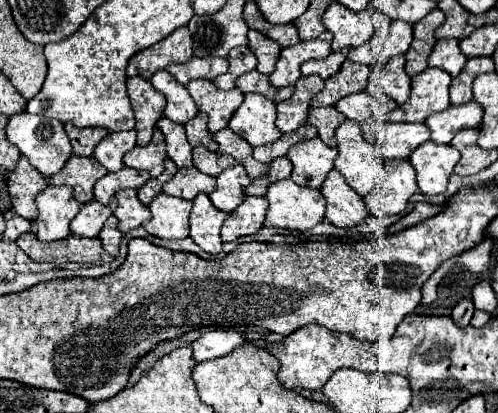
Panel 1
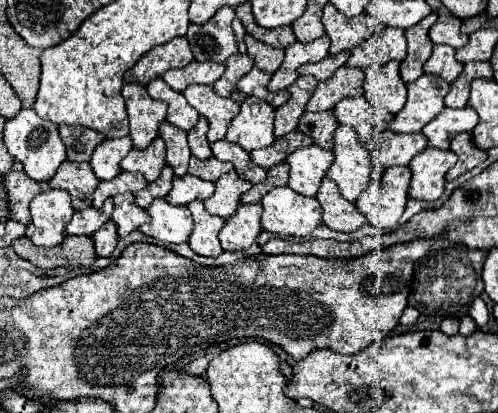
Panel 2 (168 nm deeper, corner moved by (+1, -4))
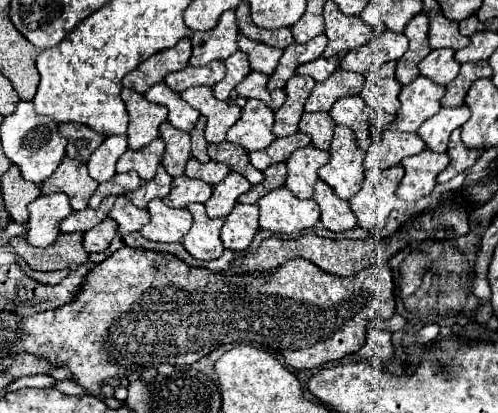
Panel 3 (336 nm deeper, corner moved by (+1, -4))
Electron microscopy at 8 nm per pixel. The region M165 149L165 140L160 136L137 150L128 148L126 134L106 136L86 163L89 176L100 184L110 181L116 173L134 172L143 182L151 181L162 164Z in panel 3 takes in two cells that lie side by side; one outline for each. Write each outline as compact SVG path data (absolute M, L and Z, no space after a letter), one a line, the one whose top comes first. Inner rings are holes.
M126 134L106 136L106 139L93 151L86 163L89 176L98 183L110 181L116 174L116 163L128 149Z
M160 136L142 149L128 148L116 163L116 173L134 172L143 182L151 181L155 178L157 167L162 164L165 149L165 140Z

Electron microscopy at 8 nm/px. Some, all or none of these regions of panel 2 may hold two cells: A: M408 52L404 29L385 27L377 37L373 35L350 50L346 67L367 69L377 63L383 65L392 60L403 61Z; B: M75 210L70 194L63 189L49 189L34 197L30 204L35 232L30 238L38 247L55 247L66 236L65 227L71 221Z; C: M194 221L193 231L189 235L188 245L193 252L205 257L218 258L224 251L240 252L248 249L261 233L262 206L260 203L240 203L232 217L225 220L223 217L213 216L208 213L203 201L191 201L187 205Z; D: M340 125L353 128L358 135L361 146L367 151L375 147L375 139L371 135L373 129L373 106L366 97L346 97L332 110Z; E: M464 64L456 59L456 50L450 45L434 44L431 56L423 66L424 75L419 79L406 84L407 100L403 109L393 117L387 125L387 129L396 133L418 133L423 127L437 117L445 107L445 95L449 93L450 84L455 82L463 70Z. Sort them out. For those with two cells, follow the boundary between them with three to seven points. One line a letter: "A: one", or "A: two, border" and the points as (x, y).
A: one
B: one
C: two, border (226, 220), (217, 235), (220, 246), (224, 250)
D: one
E: two, border (424, 74), (437, 74), (449, 84)

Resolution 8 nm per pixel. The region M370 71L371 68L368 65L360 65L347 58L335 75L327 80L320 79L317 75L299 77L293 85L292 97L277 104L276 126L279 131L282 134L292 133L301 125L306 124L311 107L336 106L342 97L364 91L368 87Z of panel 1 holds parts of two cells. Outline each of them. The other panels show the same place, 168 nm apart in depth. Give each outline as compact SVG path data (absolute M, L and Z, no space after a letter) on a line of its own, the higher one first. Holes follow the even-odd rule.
M347 58L335 75L325 80L324 89L312 99L311 107L336 106L342 97L364 91L368 87L370 71L368 65Z
M317 75L301 76L293 85L293 95L277 104L276 126L282 134L292 133L307 123L311 102L325 87Z

